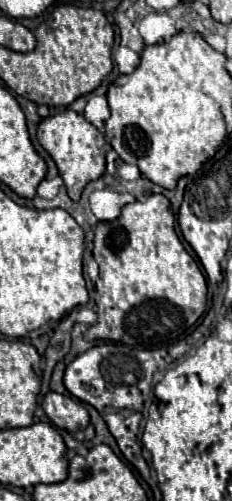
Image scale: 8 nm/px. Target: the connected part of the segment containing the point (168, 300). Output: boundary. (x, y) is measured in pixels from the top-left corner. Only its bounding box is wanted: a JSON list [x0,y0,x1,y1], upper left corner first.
[84,194,207,348]

